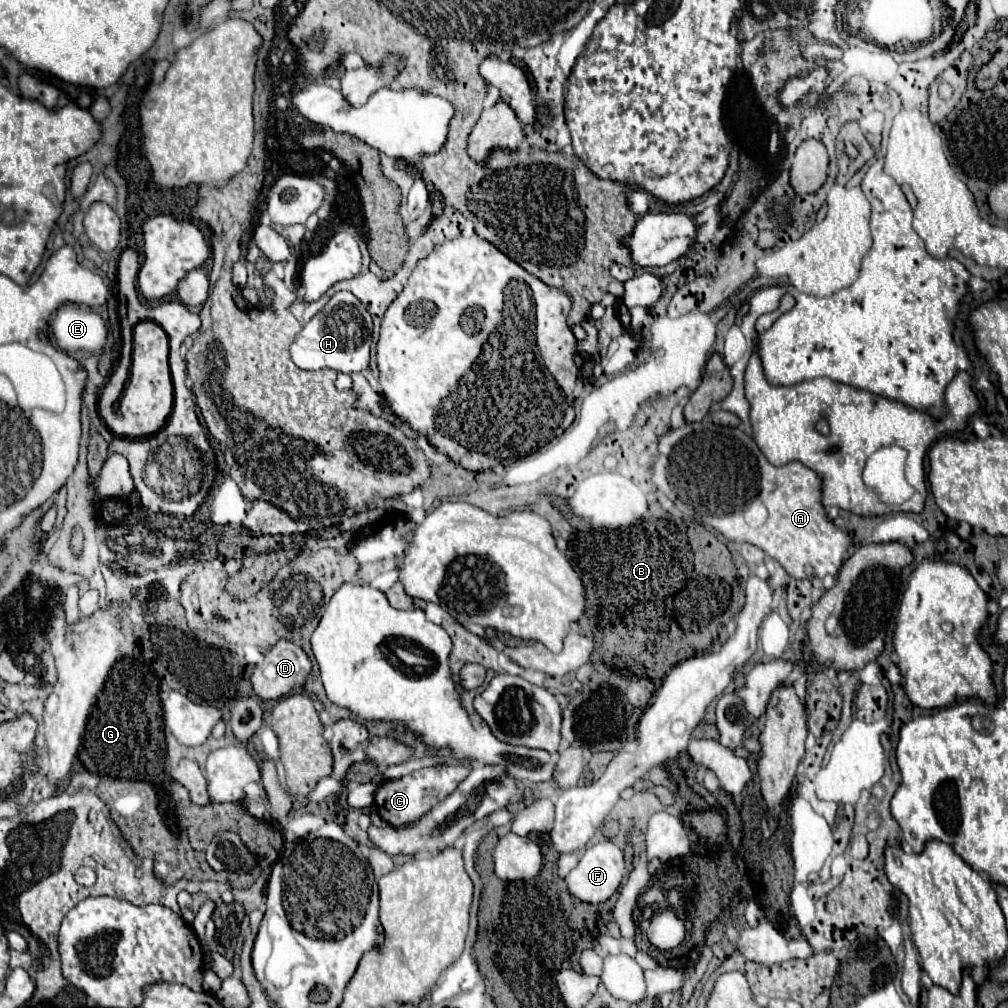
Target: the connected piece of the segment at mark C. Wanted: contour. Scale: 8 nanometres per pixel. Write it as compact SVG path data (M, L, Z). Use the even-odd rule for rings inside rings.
M446 764L446 766L430 766L414 770L402 778L396 780L384 780L374 794L374 804L382 820L394 826L410 824L418 820L422 814L426 814L432 806L436 806L440 800L444 800L456 786L468 776L468 768L462 764Z

